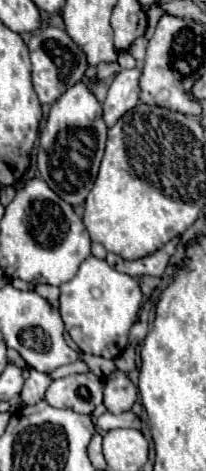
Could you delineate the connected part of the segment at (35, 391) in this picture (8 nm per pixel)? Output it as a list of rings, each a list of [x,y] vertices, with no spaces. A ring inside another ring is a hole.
[[[31,370],[31,376],[25,380],[25,386],[21,390],[23,404],[29,406],[29,404],[37,404],[39,400],[43,400],[49,384],[51,384],[51,378],[47,374]]]

